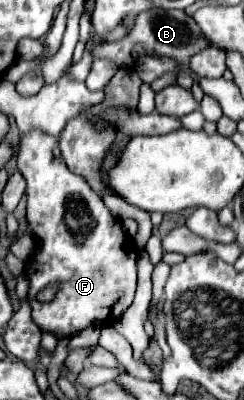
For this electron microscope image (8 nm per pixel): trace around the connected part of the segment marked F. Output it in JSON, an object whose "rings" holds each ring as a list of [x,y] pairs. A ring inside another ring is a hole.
{"rings":[[[30,130],[20,138],[18,154],[16,154],[16,166],[20,174],[26,178],[26,196],[28,196],[28,224],[38,240],[38,250],[30,260],[30,266],[26,270],[30,288],[28,296],[30,302],[34,302],[34,322],[44,332],[54,332],[62,336],[74,336],[78,330],[84,330],[86,326],[104,326],[104,322],[110,326],[114,324],[120,314],[132,304],[134,292],[136,292],[136,246],[132,238],[120,228],[120,222],[110,214],[106,204],[102,202],[102,196],[98,196],[86,182],[86,178],[72,174],[66,164],[60,158],[54,158],[52,150],[58,144],[58,138],[42,132],[42,130]],[[56,284],[58,292],[50,302],[38,302],[36,294]]]}

